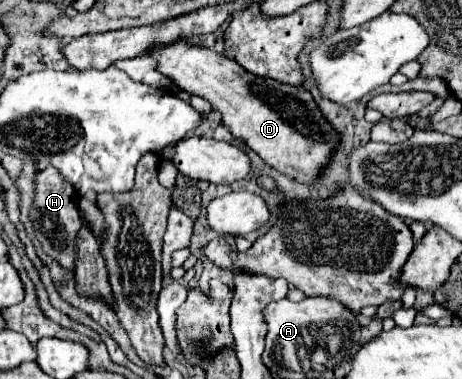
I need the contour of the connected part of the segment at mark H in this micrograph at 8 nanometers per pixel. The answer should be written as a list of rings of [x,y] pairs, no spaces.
[[[46,167],[36,173],[34,177],[34,203],[28,213],[36,239],[42,243],[42,249],[46,255],[50,255],[60,267],[74,273],[76,269],[76,235],[82,227],[80,211],[76,207],[76,191],[74,187],[60,177],[60,173],[54,167]]]

